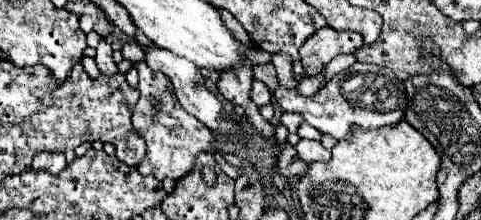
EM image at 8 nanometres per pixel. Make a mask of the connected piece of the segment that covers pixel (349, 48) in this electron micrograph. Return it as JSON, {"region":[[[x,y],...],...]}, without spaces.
{"region":[[[330,26],[316,30],[300,48],[306,76],[316,76],[338,54],[354,54],[364,44],[358,32],[338,32]]]}

